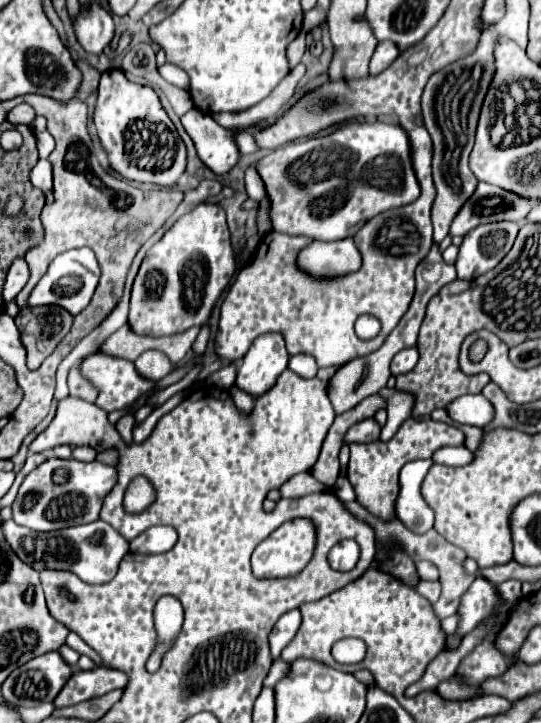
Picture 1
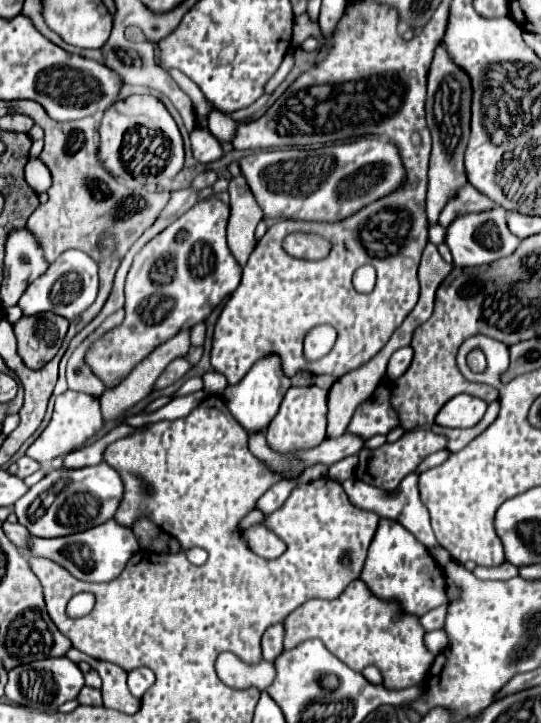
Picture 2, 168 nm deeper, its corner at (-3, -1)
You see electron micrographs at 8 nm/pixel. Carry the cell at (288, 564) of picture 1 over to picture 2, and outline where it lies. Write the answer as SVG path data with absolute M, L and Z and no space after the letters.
M261 523L249 527L249 529L245 531L245 539L247 539L249 547L251 547L259 557L263 557L263 559L267 559L267 561L273 561L273 559L281 557L281 555L285 553L285 549L287 549L285 543L283 543L275 533L271 533L265 525L261 525Z

